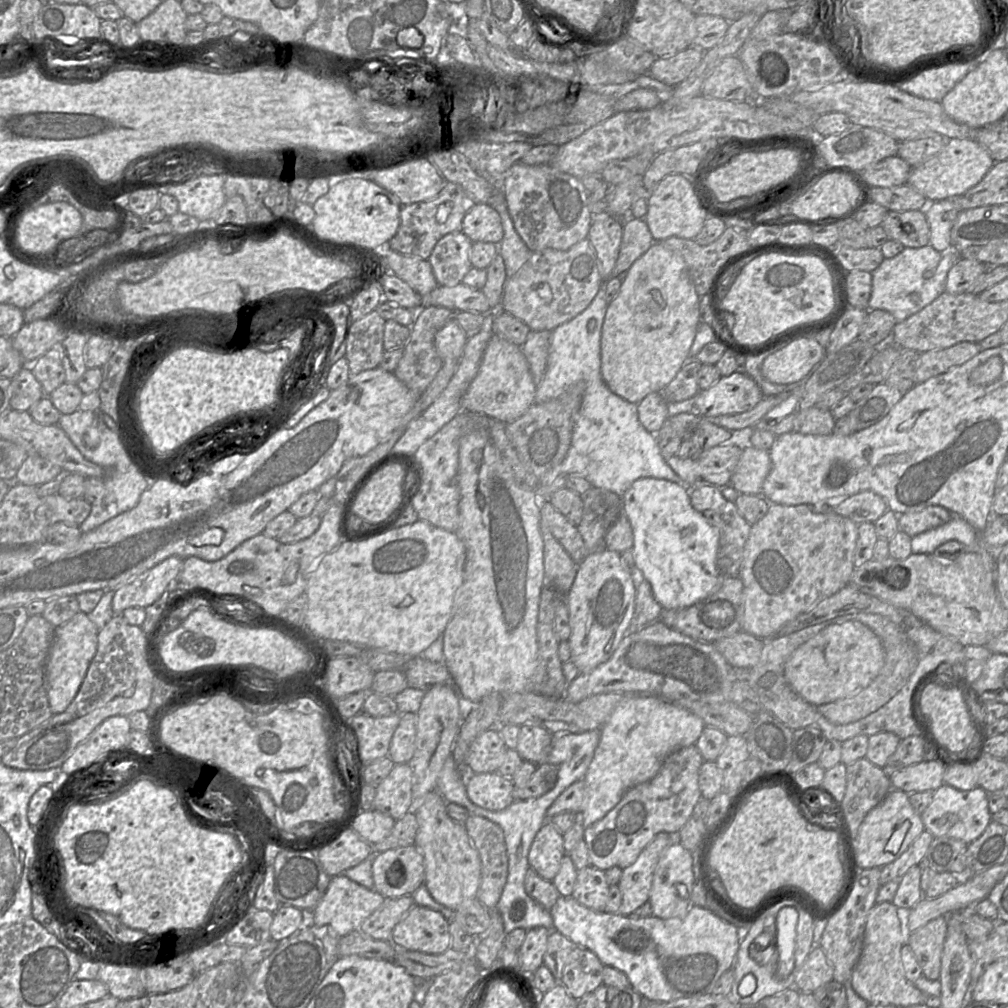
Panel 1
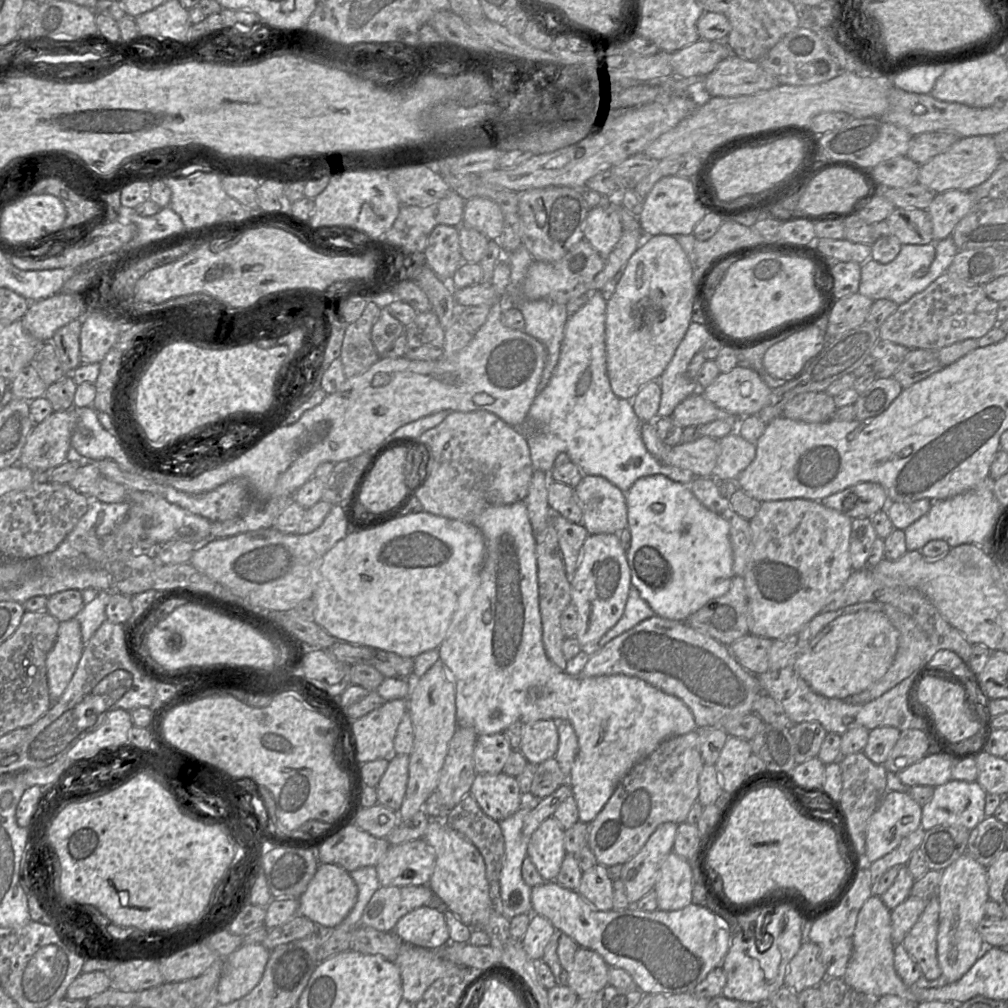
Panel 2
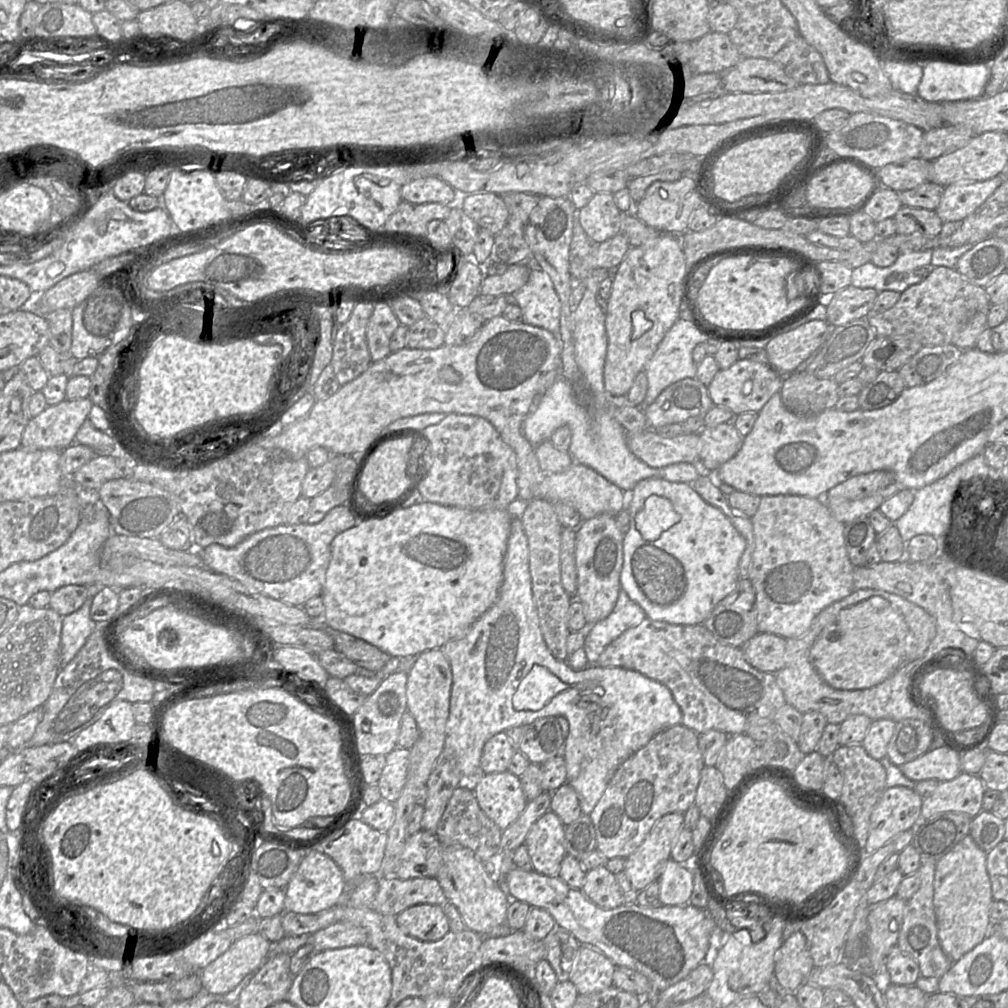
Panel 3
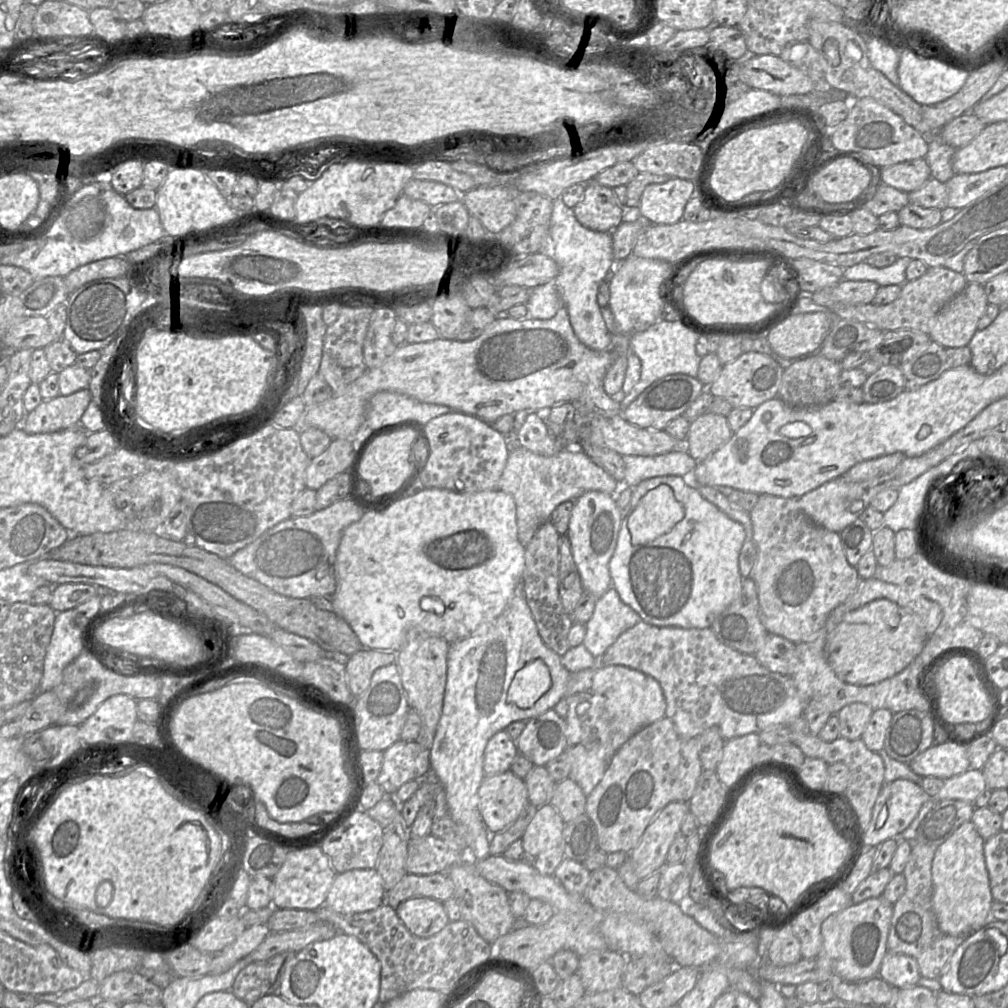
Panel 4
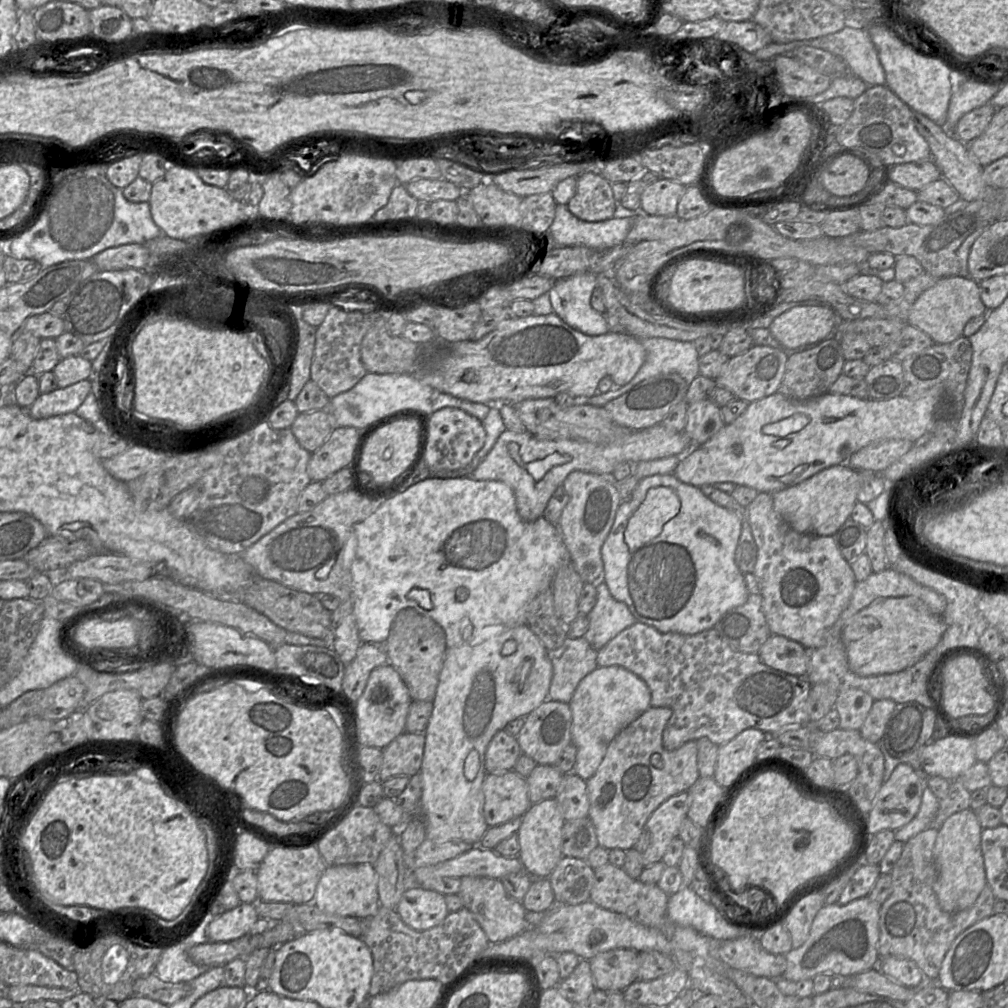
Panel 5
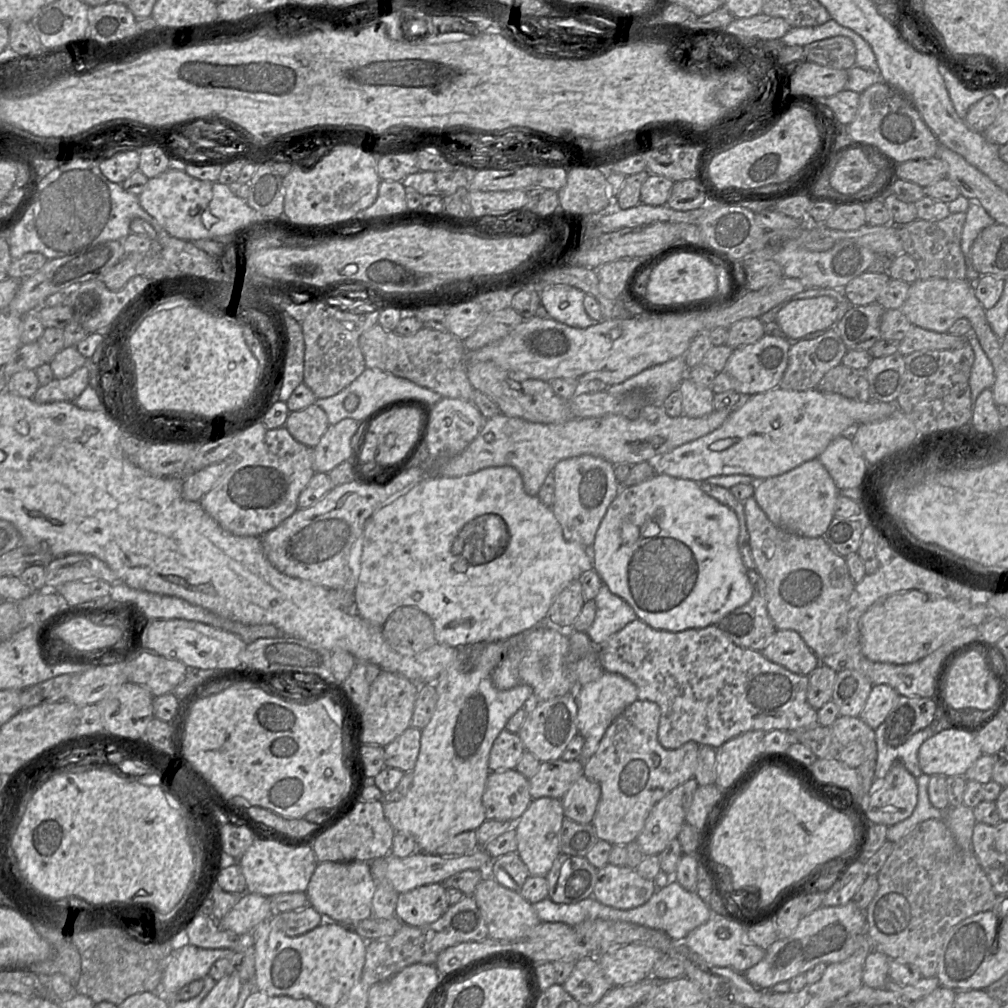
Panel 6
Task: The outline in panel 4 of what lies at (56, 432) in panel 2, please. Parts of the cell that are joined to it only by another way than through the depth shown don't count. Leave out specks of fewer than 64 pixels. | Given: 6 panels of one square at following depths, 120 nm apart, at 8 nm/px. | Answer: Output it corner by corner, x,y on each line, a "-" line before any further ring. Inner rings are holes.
87,388
67,396
42,400
34,410
26,413
21,428
29,434
44,434
78,426
90,401

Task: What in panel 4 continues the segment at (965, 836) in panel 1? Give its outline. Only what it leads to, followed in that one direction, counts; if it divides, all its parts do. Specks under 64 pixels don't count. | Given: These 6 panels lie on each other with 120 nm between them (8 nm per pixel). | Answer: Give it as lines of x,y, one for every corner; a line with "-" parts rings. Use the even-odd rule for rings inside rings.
969,768
962,774
944,780
942,788
932,799
935,801
964,800
974,803
985,788
987,787
982,771

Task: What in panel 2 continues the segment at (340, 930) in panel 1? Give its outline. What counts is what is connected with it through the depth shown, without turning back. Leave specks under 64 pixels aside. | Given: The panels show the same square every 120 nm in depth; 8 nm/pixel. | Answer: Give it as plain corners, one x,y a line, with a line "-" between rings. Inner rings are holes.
319,863
315,875
299,897
299,913
317,924
322,930
338,926
354,907
357,885
350,874
336,864

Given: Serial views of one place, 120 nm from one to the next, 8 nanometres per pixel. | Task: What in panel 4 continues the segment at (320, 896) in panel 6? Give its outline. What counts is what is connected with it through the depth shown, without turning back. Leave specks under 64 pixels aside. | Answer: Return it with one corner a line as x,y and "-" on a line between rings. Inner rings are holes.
355,869
336,874
324,905
354,915
377,909
385,903
385,896
383,879
375,869

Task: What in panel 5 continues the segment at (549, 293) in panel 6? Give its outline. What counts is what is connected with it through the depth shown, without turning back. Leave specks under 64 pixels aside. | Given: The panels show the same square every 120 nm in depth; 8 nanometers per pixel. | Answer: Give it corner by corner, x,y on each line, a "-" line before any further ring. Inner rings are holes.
577,273
558,279
547,292
554,313
573,329
589,336
609,332
603,315
590,304
596,286
596,274

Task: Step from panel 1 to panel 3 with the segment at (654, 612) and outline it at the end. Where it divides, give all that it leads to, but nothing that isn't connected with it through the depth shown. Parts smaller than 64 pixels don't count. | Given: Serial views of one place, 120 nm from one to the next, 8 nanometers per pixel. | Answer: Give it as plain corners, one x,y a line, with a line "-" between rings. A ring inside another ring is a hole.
622,589
613,611
604,619
588,626
583,649
590,665
595,665
604,649
622,633
639,625
646,614

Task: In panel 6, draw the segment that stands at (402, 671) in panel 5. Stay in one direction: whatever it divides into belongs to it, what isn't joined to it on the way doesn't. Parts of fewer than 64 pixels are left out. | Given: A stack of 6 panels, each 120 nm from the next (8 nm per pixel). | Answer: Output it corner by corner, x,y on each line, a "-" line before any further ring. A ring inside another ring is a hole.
416,606
396,608
382,626
382,634
392,649
416,654
437,643
431,618

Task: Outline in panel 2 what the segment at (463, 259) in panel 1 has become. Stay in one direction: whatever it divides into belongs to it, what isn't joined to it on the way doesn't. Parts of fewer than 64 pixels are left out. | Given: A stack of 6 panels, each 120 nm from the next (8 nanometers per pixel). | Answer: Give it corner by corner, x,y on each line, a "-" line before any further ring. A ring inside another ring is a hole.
437,225
428,237
422,261
441,279
449,282
463,262
458,227

